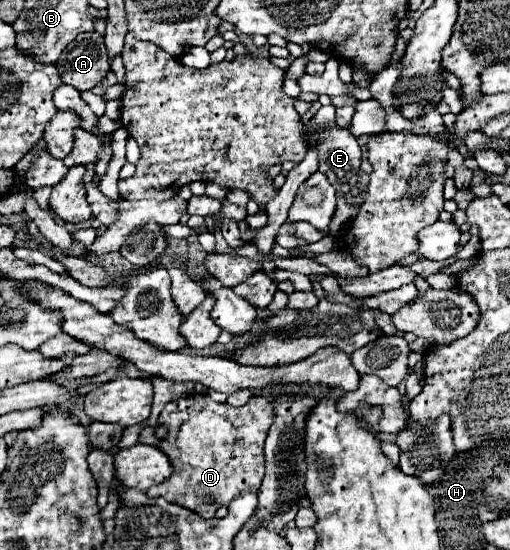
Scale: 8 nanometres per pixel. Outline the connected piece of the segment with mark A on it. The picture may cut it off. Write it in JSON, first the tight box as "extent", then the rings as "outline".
{"extent":[57,32,109,92],"outline":[[[99,32],[79,34],[57,60],[59,76],[79,92],[97,86],[109,72],[105,38]]]}

